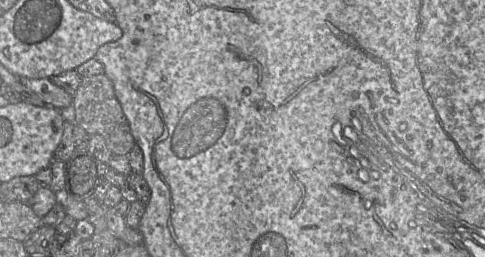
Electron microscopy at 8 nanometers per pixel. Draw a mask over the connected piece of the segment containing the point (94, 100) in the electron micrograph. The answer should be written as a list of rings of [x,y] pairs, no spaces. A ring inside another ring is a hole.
[[[101,73],[82,77],[82,81],[73,95],[72,105],[75,109],[75,124],[83,128],[90,136],[101,135],[115,155],[128,154],[135,145],[129,122],[116,96],[112,81]]]

